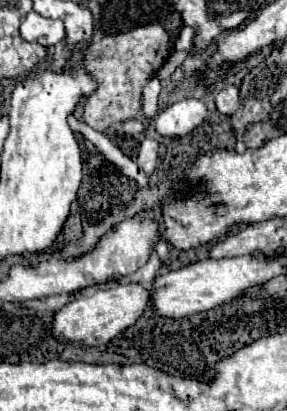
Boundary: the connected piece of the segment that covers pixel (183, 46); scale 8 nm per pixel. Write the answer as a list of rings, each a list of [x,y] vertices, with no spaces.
[[[184,27],[180,31],[180,35],[176,37],[174,49],[176,51],[192,51],[192,35],[194,35],[194,31],[190,31],[190,27]]]

